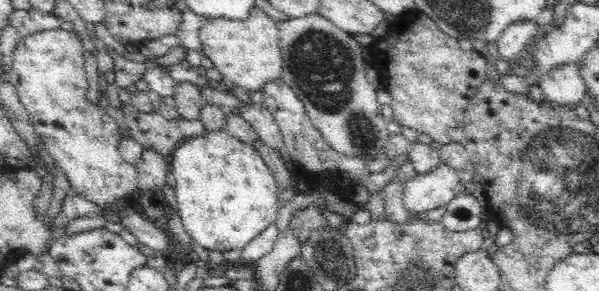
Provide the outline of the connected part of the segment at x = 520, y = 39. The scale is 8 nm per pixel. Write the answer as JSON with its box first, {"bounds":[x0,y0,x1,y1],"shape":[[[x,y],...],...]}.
{"bounds":[496,18,539,68],"shape":[[[537,18],[512,22],[510,26],[506,26],[506,28],[502,30],[502,34],[500,34],[496,40],[499,56],[507,60],[510,66],[514,68],[514,62],[518,62],[520,52],[524,50],[524,46],[526,46],[531,39],[537,38],[539,30]]]}

